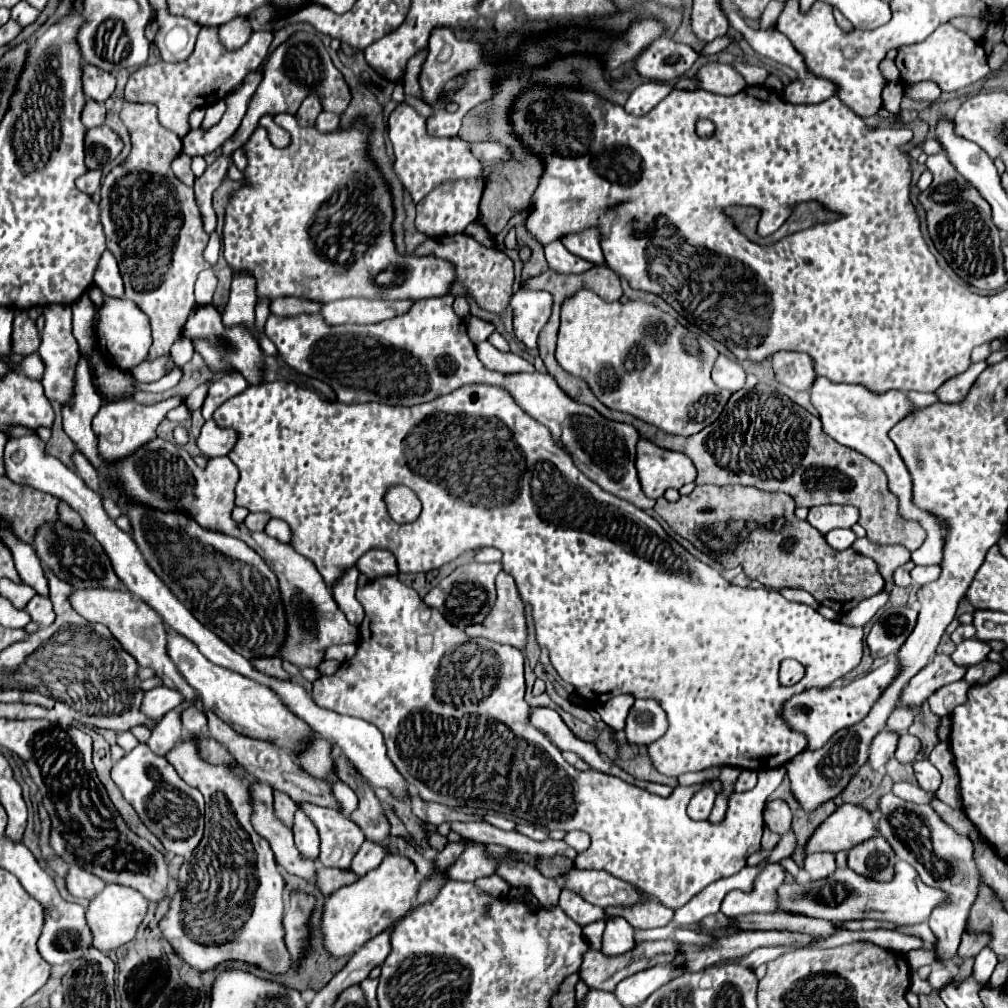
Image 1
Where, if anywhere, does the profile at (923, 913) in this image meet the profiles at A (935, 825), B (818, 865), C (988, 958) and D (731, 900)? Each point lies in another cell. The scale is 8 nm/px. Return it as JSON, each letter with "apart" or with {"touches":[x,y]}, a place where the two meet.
{"A":{"touches":[925,884]},"B":{"touches":[826,876]},"C":"apart","D":{"touches":[776,895]}}

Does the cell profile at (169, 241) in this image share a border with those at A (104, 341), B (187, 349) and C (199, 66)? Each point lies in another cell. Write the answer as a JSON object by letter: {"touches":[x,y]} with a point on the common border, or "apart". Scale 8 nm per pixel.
{"A":{"touches":[148,321]},"B":{"touches":[173,343]},"C":{"touches":[157,116]}}

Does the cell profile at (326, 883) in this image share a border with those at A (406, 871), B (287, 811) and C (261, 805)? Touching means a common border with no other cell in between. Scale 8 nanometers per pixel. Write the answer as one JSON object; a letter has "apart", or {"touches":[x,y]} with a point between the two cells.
{"A":{"touches":[345,886]},"B":"apart","C":{"touches":[316,874]}}

